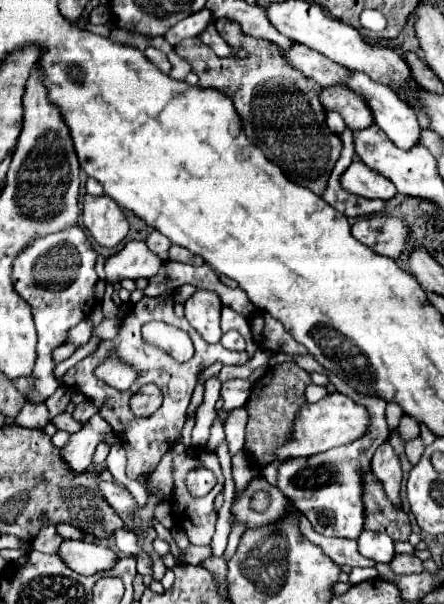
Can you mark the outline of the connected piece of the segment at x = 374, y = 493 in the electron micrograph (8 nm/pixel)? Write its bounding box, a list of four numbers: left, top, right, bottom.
[365,475,411,541]

